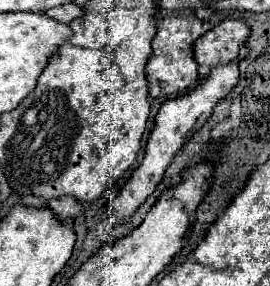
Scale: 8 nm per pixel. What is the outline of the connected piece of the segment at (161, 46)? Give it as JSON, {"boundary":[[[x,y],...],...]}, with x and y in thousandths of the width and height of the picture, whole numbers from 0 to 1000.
{"boundary":[[[593,59],[578,73],[585,101],[563,136],[563,192],[541,220],[541,276],[563,339],[652,339],[711,311],[733,283],[733,220],[711,192],[711,150],[756,122],[785,87],[770,73],[741,73],[733,59]]]}

